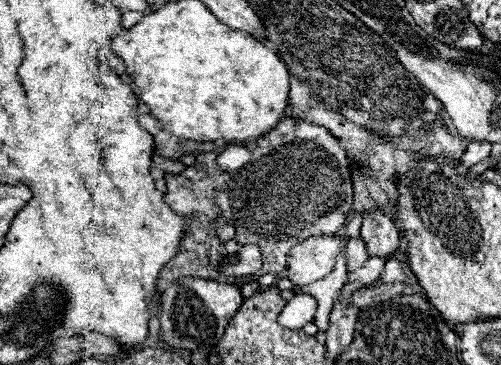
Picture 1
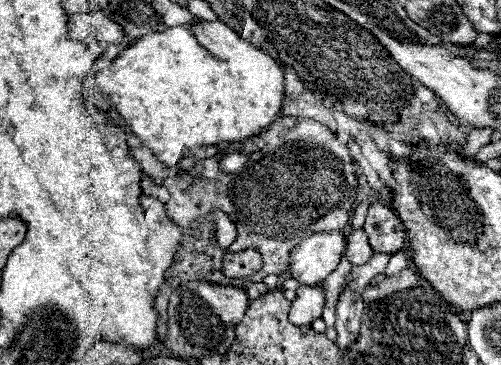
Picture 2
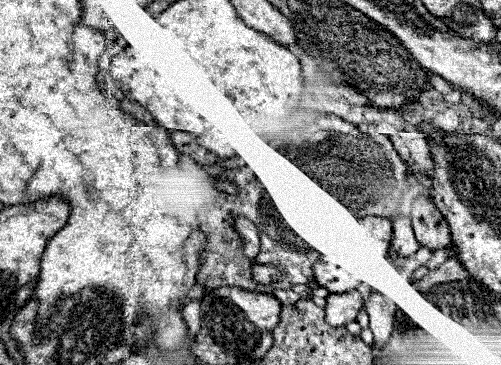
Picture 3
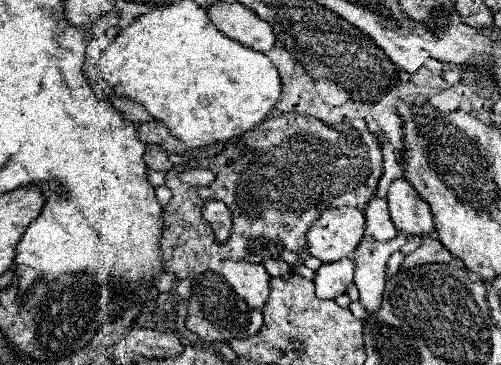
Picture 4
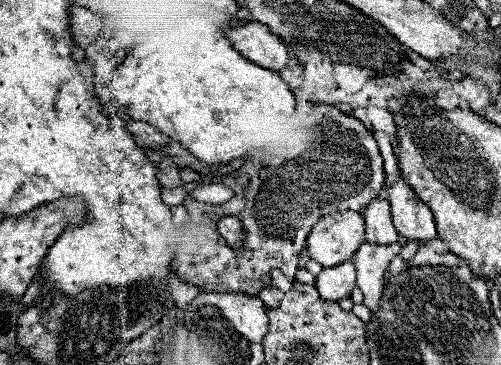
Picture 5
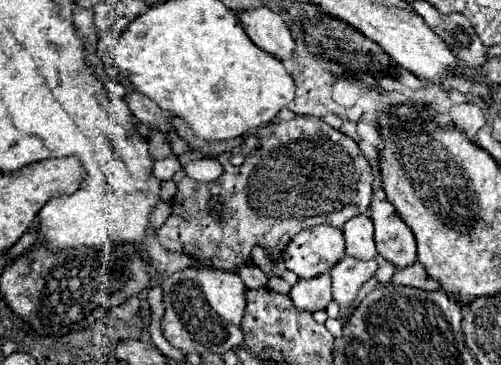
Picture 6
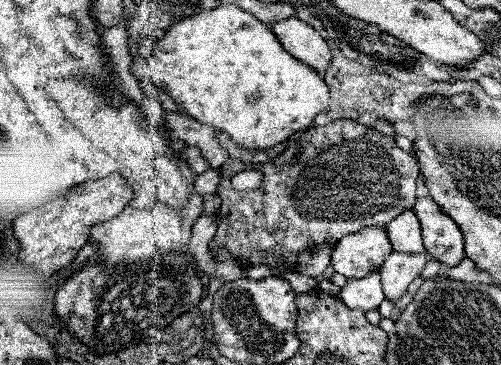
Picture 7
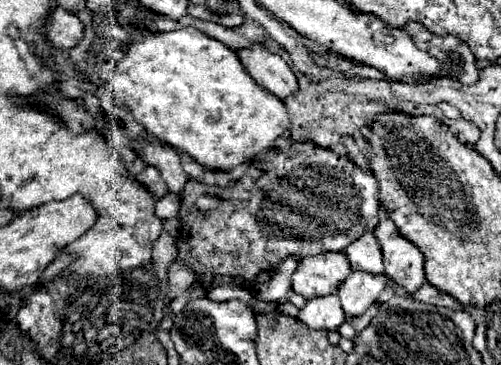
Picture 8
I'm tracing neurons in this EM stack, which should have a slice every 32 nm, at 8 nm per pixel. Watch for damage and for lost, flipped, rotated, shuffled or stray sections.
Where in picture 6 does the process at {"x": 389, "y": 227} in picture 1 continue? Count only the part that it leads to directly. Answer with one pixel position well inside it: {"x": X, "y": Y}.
{"x": 393, "y": 241}

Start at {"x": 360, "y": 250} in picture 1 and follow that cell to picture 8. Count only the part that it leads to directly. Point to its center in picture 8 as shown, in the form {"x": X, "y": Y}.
{"x": 365, "y": 254}

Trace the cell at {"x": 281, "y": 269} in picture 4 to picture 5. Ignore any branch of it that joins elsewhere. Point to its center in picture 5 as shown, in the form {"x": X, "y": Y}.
{"x": 273, "y": 298}

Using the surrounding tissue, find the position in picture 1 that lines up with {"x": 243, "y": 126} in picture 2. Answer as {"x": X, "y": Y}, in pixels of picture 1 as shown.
{"x": 244, "y": 124}

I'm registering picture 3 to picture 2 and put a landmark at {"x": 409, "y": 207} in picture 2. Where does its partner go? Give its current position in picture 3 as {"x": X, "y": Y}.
{"x": 452, "y": 203}

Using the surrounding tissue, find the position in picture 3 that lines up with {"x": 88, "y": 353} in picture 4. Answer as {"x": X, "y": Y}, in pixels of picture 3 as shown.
{"x": 111, "y": 364}

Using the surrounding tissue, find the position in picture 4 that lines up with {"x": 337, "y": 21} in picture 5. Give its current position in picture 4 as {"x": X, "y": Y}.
{"x": 320, "y": 33}

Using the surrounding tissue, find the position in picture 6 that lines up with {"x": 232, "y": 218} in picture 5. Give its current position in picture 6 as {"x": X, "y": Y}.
{"x": 222, "y": 196}

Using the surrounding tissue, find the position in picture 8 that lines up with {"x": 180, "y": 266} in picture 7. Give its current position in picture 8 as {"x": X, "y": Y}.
{"x": 142, "y": 288}

